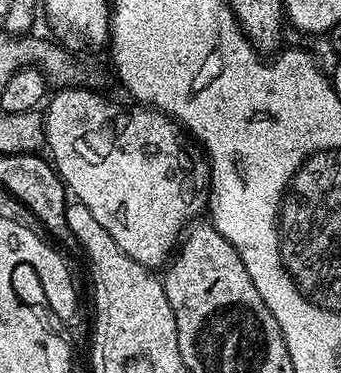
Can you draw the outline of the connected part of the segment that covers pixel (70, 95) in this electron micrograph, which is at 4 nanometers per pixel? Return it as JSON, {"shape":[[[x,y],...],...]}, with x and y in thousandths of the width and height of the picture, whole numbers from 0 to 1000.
{"shape":[[[220,228],[161,241],[144,257],[129,287],[132,402],[147,402],[144,424],[202,520],[317,614],[317,635],[328,635],[387,700],[443,721],[472,718],[507,686],[548,601],[607,563],[613,434],[589,402],[545,394],[548,365],[537,343],[499,311],[425,282],[381,282],[393,287],[346,298],[340,279],[308,276],[282,247],[246,236]]]}

